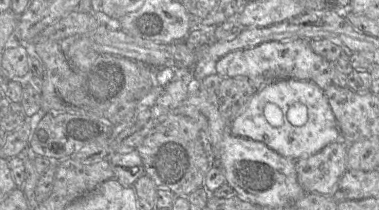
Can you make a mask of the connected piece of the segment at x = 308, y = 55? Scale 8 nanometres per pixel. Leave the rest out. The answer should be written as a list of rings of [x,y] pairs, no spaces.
[[[303,39],[291,41],[269,41],[255,47],[232,51],[216,63],[216,74],[222,77],[248,78],[255,90],[288,79],[306,80],[315,83],[322,90],[332,84],[332,64],[310,47]]]

